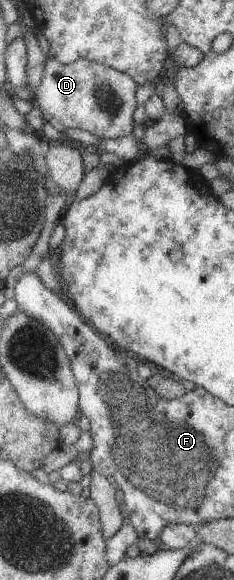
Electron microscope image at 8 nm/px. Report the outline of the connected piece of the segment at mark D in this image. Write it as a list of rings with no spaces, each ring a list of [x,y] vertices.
[[[51,57],[46,61],[43,77],[39,87],[33,93],[33,102],[41,110],[45,121],[51,123],[55,133],[64,133],[66,129],[77,127],[100,138],[122,138],[133,133],[135,129],[134,111],[137,107],[137,83],[129,75],[108,68],[102,63],[79,58],[76,62],[63,65]]]

